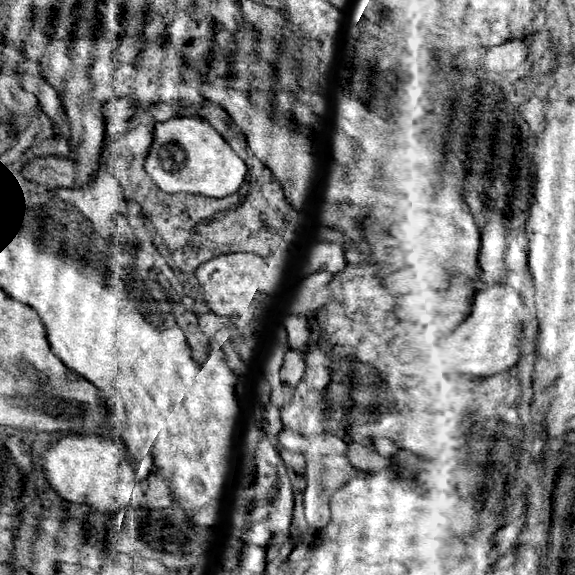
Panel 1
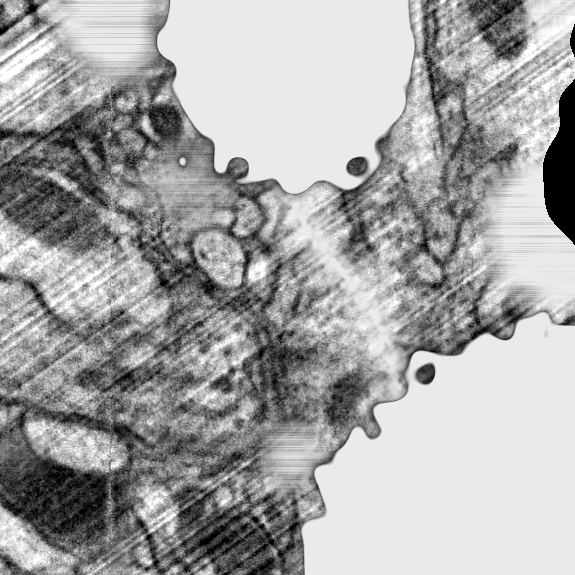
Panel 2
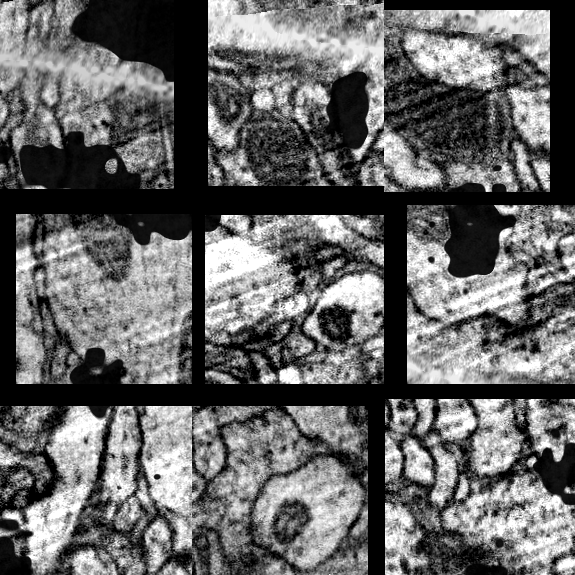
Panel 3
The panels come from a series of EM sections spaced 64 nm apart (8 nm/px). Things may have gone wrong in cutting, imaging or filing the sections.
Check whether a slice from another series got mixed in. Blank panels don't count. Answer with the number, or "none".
none

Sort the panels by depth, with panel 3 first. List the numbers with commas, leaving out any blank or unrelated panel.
3, 2, 1

